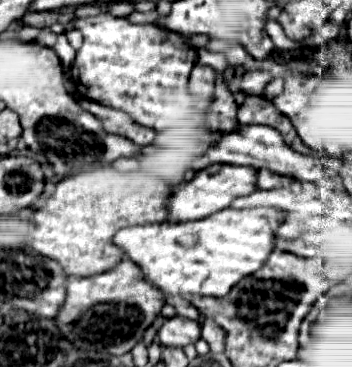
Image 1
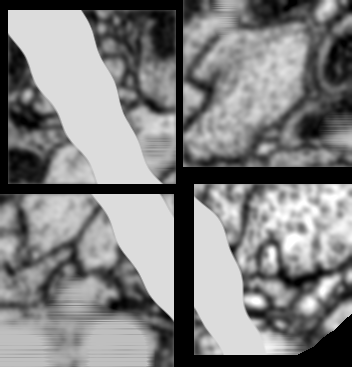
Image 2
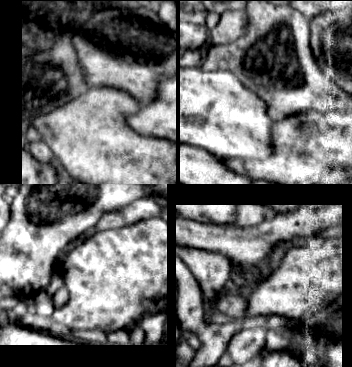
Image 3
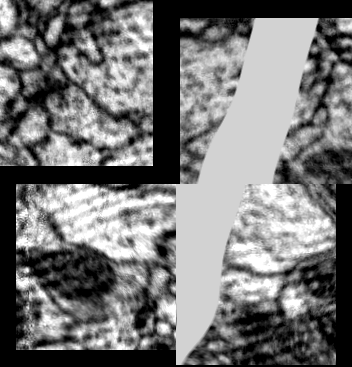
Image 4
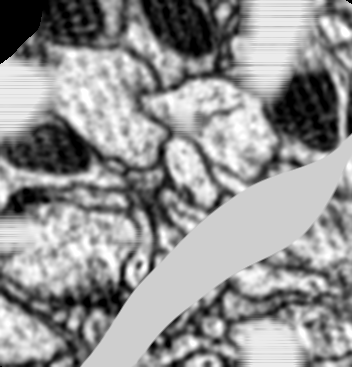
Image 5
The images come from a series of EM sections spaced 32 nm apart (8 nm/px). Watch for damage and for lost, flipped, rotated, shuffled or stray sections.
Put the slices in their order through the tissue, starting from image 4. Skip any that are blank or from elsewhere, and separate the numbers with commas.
4, 2, 1, 5, 3

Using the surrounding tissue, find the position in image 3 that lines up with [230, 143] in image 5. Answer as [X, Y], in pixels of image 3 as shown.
[237, 133]

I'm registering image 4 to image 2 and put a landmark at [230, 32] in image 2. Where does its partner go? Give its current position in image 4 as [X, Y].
[281, 272]

